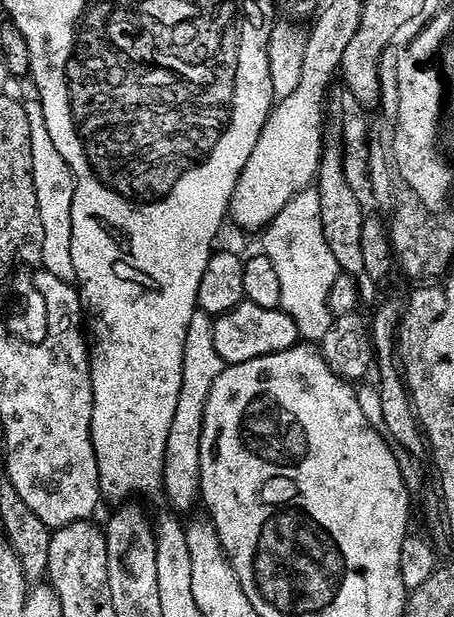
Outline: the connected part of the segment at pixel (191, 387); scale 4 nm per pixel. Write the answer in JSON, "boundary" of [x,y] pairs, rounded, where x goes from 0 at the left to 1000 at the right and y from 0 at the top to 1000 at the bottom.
{"boundary":[[[441,502],[421,509],[421,522],[412,528],[412,548],[403,554],[403,619],[394,626],[394,652],[385,652],[385,677],[377,677],[377,697],[368,697],[368,723],[359,742],[359,768],[355,788],[359,804],[392,831],[407,830],[425,815],[436,815],[443,802],[443,763],[438,762],[438,710],[447,697],[447,665],[456,658],[456,639],[465,639],[465,626],[474,613],[498,596],[493,583],[482,580],[482,567],[474,567],[469,546],[471,514]]]}

